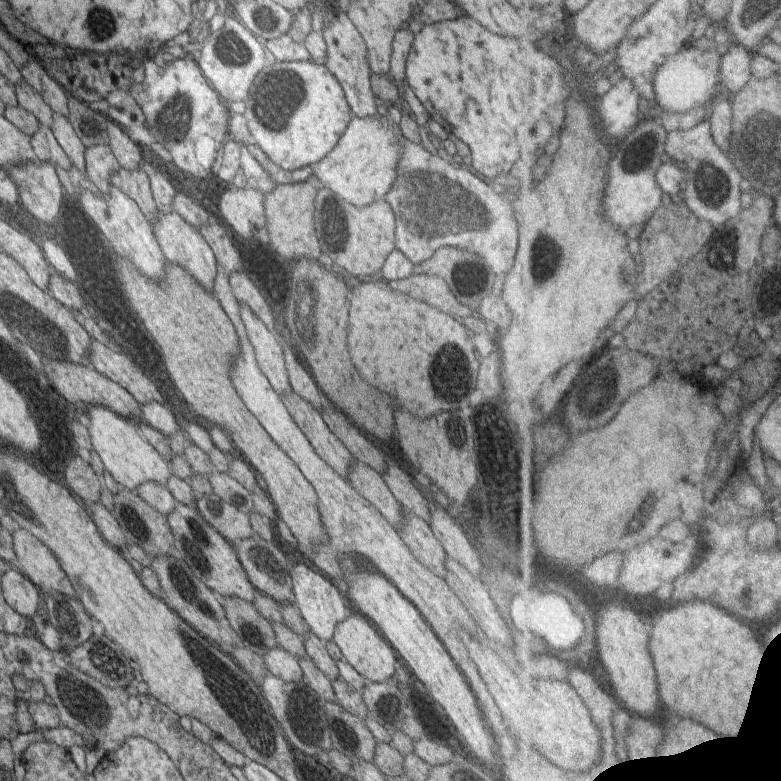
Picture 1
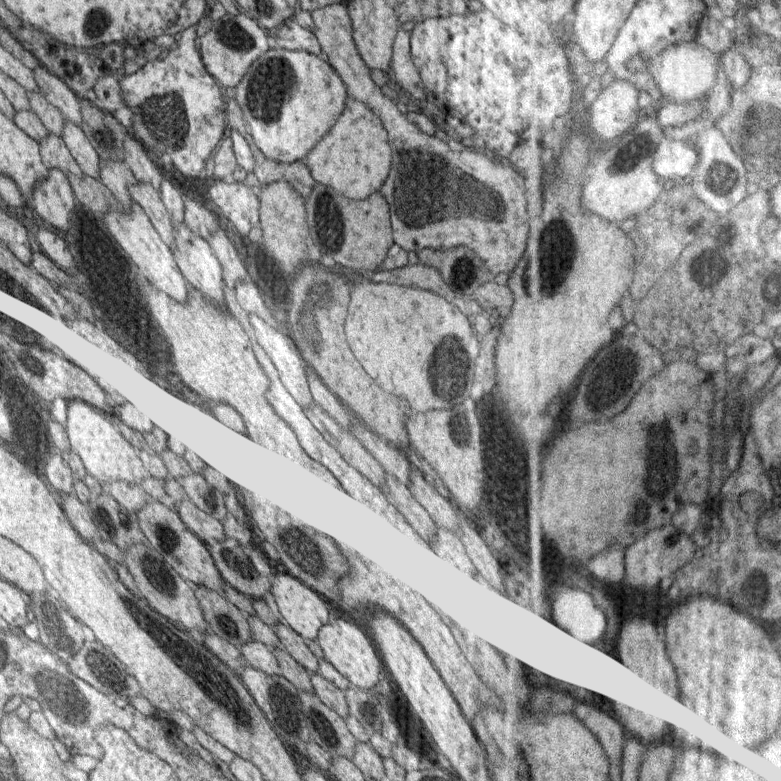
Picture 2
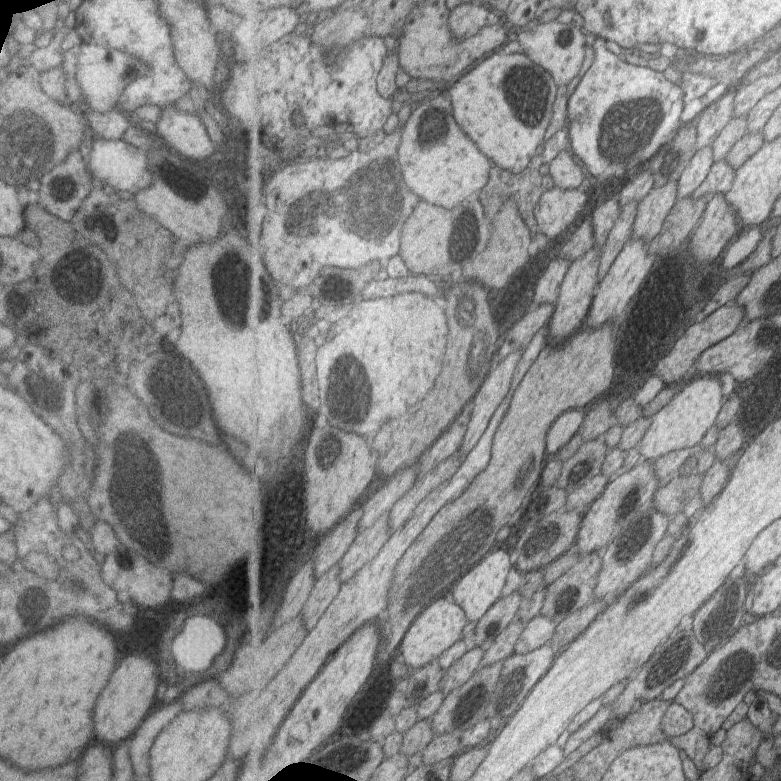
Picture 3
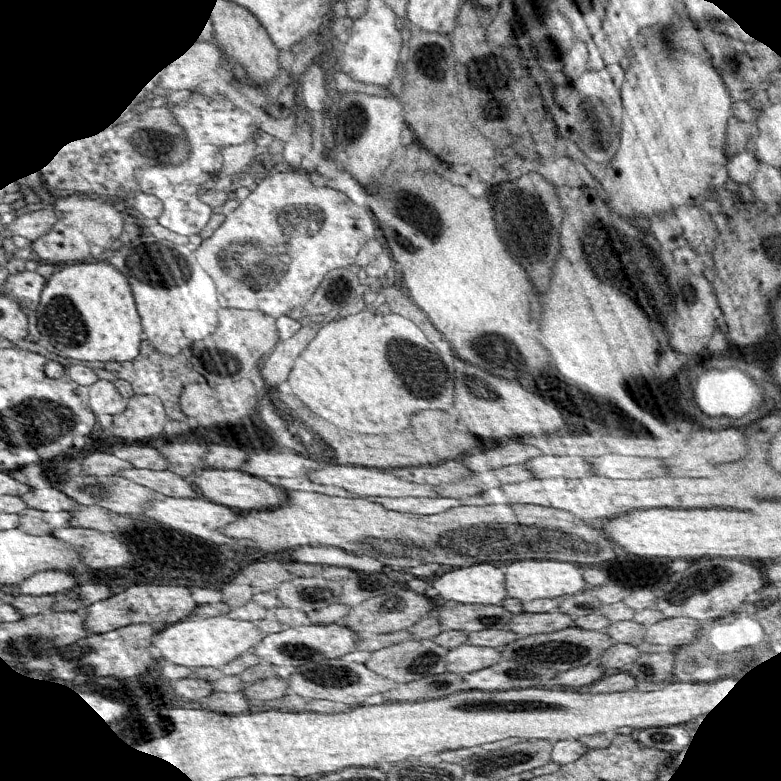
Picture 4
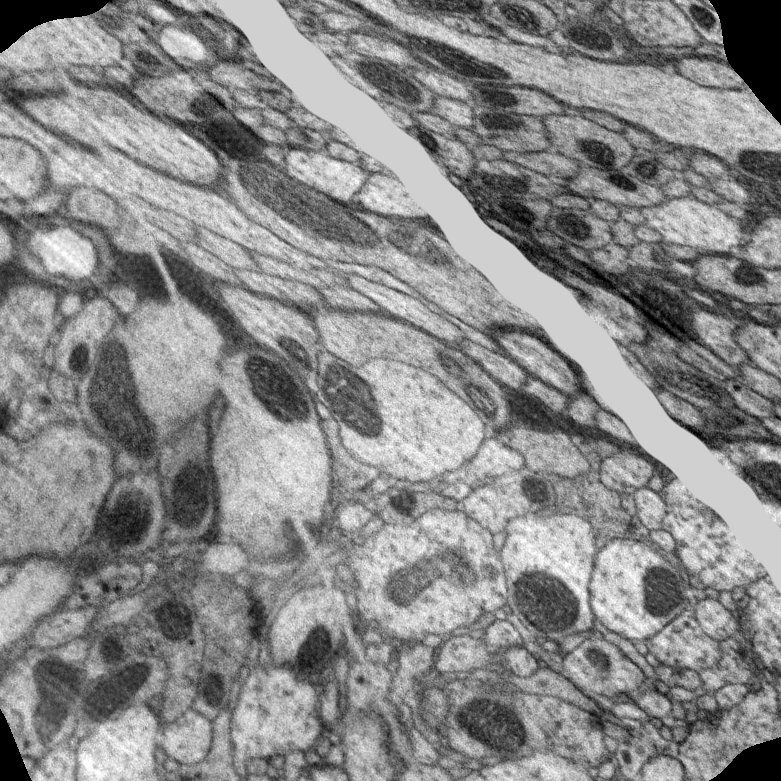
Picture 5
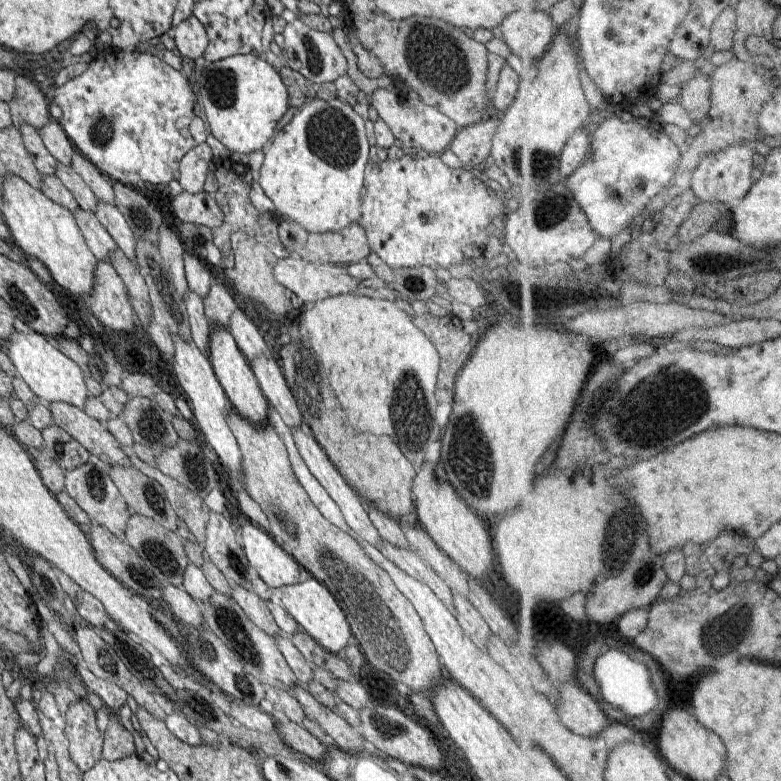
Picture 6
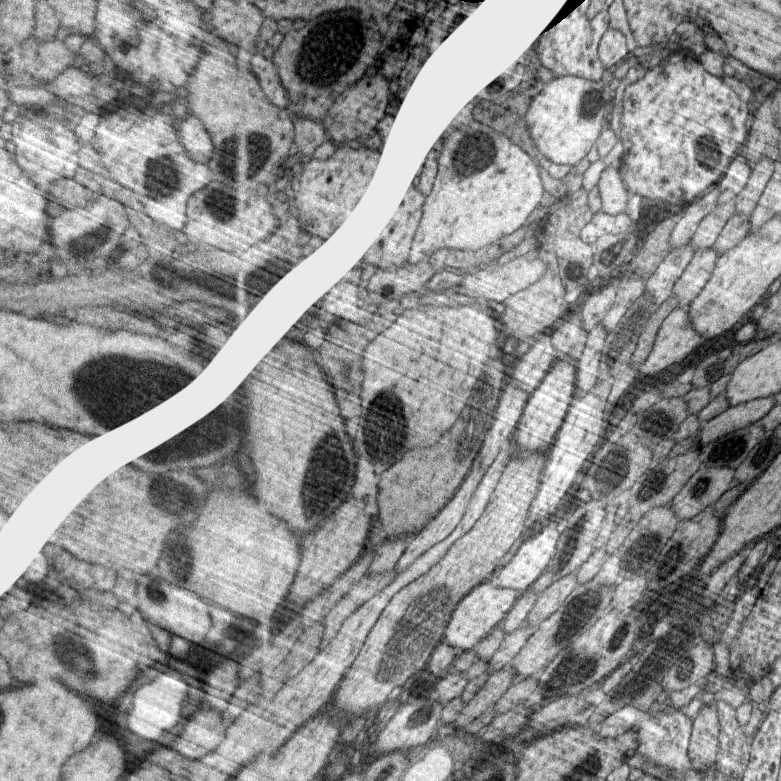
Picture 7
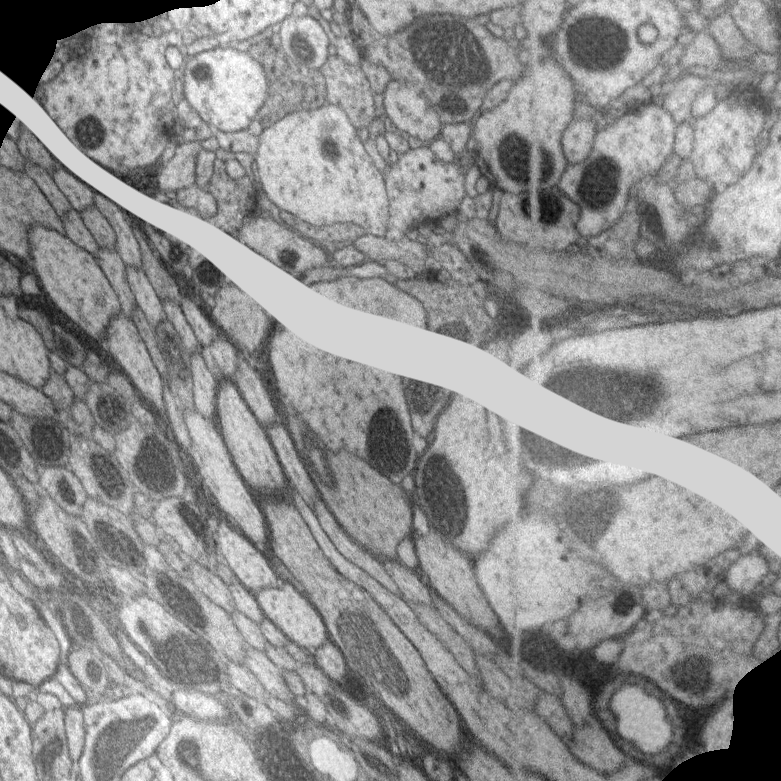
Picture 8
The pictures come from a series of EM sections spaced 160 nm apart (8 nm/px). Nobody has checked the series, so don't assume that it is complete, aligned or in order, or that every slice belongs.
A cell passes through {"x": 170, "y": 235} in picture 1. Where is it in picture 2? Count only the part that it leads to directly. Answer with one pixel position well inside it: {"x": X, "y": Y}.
{"x": 194, "y": 255}

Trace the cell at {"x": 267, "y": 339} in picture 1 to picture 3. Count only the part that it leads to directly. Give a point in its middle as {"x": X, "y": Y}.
{"x": 487, "y": 398}

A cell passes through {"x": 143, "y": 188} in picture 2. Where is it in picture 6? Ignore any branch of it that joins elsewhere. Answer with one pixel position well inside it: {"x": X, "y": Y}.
{"x": 201, "y": 331}

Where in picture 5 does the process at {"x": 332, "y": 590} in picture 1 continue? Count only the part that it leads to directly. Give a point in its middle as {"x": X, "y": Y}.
{"x": 382, "y": 194}

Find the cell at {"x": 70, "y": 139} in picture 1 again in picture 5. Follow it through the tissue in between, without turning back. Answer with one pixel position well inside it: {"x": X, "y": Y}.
{"x": 749, "y": 402}

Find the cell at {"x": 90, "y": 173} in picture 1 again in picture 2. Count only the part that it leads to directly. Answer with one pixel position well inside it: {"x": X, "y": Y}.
{"x": 114, "y": 173}

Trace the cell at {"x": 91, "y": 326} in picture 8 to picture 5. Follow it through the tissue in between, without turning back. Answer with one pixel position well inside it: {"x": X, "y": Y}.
{"x": 773, "y": 348}

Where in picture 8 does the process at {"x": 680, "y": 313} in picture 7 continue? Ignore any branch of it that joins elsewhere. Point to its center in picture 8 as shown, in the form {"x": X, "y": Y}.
{"x": 124, "y": 342}

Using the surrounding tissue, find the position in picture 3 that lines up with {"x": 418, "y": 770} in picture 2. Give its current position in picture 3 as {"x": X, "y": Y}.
{"x": 351, "y": 752}

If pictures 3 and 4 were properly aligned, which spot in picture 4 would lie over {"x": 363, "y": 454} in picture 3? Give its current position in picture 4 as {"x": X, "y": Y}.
{"x": 457, "y": 409}

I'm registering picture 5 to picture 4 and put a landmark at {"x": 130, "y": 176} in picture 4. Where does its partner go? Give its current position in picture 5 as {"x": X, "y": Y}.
{"x": 529, "y": 706}

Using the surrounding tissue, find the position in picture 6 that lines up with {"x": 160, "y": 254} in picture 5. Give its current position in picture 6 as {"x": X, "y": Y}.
{"x": 520, "y": 623}

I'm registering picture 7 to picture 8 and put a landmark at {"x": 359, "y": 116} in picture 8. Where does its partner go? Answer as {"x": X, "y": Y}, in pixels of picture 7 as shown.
{"x": 446, "y": 145}

